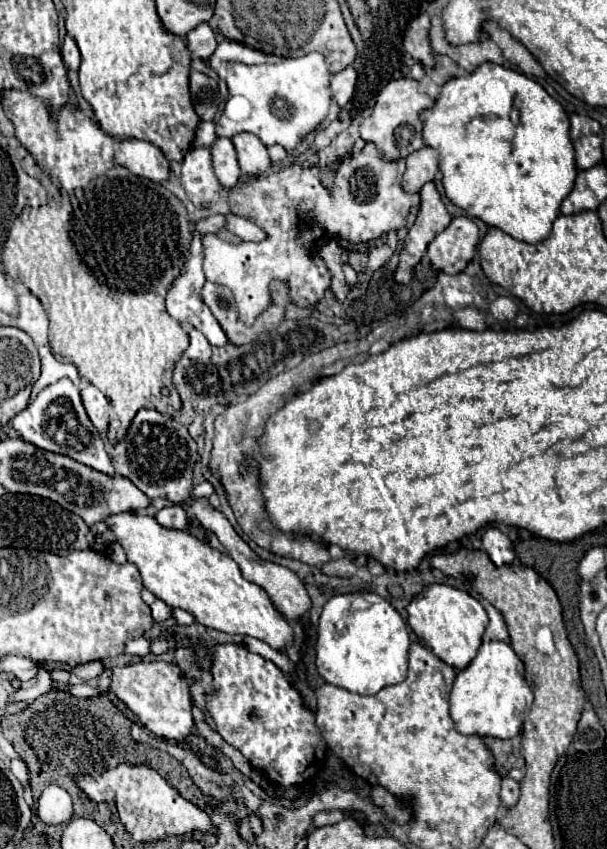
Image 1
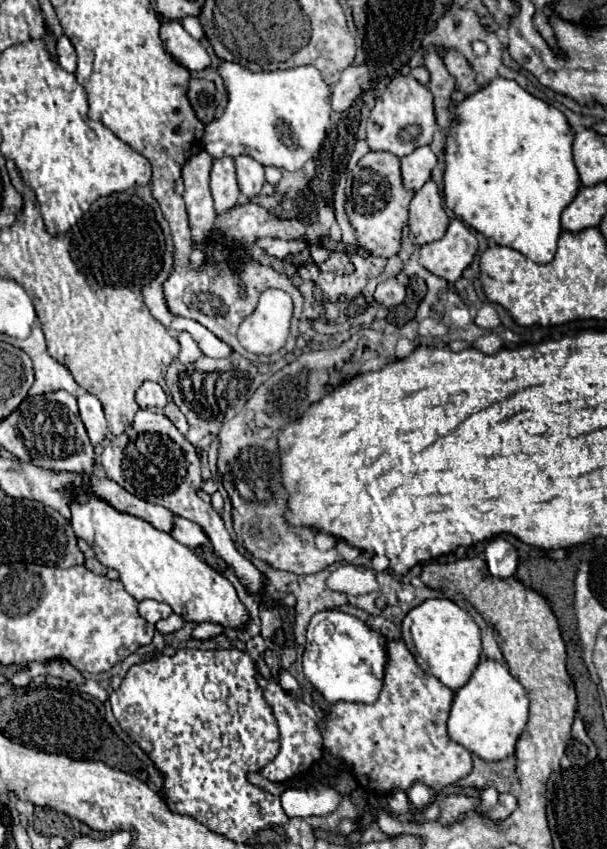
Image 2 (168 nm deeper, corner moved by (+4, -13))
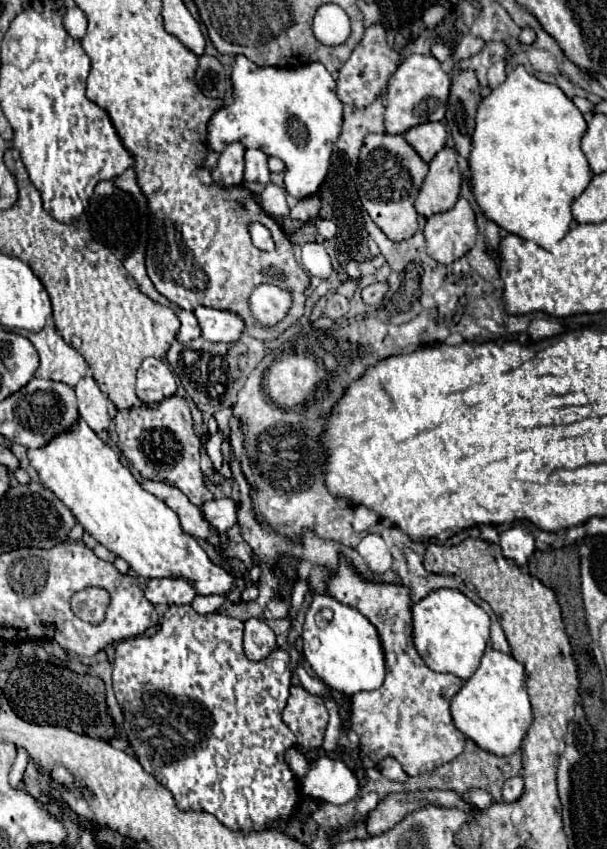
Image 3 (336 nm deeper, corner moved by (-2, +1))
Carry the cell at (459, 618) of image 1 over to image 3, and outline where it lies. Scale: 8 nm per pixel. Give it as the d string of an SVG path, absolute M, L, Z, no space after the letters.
M431 590L413 606L413 642L419 656L435 672L449 672L467 680L481 662L489 644L489 616L459 590Z

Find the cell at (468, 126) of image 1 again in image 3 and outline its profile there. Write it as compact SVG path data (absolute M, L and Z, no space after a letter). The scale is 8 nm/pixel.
M523 66L513 68L503 84L491 88L481 98L477 108L475 130L471 136L473 148L469 154L469 186L481 212L503 230L551 250L573 224L569 210L571 202L591 182L589 164L579 146L585 128L583 114L559 86L537 80Z

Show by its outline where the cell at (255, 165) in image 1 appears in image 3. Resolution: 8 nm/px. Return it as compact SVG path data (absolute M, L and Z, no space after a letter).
M247 150L245 152L245 182L253 184L269 184L269 166L267 166L267 156L261 150Z

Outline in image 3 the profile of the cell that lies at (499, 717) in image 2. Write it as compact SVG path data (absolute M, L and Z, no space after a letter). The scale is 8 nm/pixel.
M487 648L475 674L465 680L463 688L453 696L451 716L455 726L479 748L495 756L511 756L521 748L521 740L533 722L525 686L525 668L511 654Z

